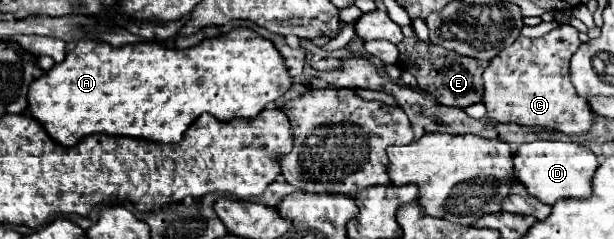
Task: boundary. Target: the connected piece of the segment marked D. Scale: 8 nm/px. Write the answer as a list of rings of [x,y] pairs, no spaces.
[[[536,140],[530,144],[518,144],[514,150],[514,170],[518,182],[522,182],[528,188],[528,194],[538,198],[544,204],[554,204],[562,198],[590,198],[592,184],[590,178],[594,178],[594,172],[598,170],[598,156],[588,150],[584,144],[578,142],[560,142],[560,140]]]

